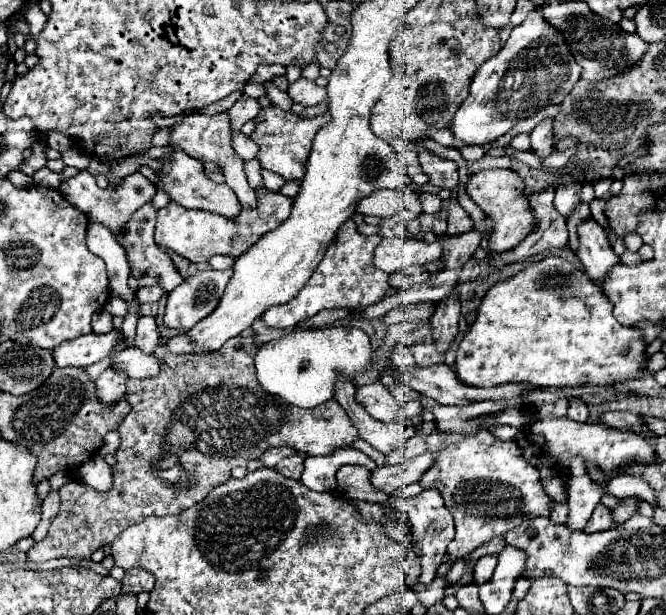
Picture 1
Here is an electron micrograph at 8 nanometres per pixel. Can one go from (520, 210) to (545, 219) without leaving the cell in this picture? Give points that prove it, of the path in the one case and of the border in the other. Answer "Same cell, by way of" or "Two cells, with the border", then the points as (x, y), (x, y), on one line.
Two cells, with the border (495, 254), (513, 250), (528, 237), (528, 234), (531, 234), (531, 229), (534, 229), (535, 226), (535, 214), (531, 211), (529, 201)

